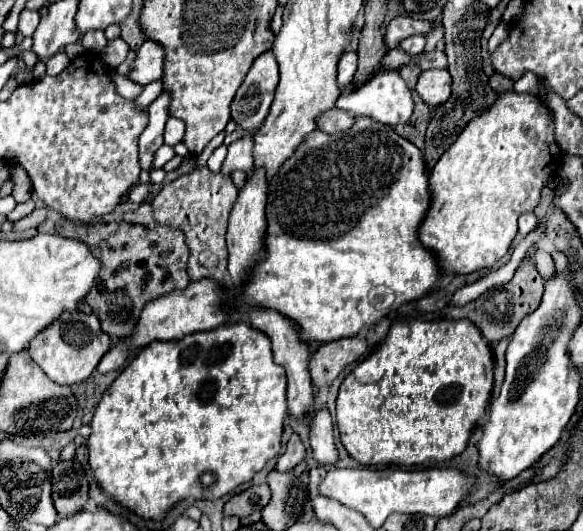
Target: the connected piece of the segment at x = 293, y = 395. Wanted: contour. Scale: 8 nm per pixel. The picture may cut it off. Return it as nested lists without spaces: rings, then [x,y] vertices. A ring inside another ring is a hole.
[[[253,308],[247,314],[247,320],[249,320],[249,324],[253,328],[257,328],[263,334],[269,336],[273,358],[287,372],[287,402],[289,402],[289,412],[293,416],[297,416],[297,418],[301,418],[305,412],[313,412],[315,410],[315,402],[313,402],[313,396],[311,396],[311,378],[309,378],[309,368],[307,368],[311,352],[307,350],[307,344],[299,340],[299,328],[293,326],[293,322],[283,318],[281,314],[273,312],[273,310],[265,310],[265,308]]]

